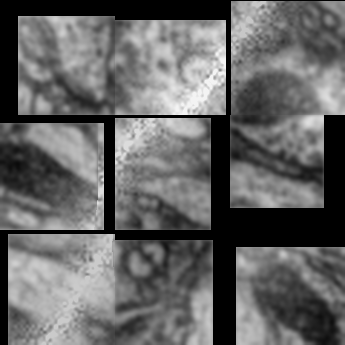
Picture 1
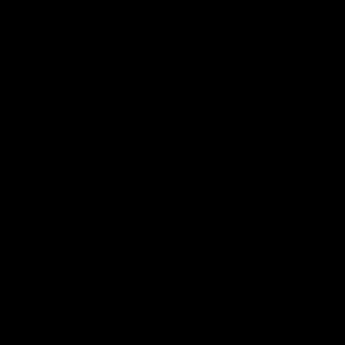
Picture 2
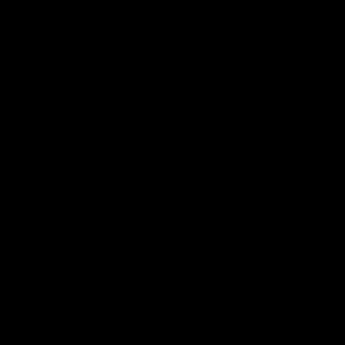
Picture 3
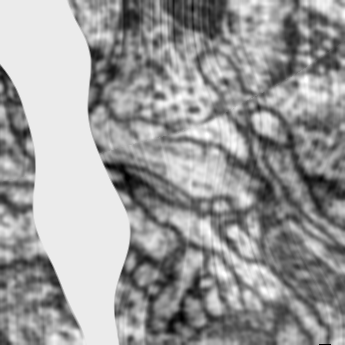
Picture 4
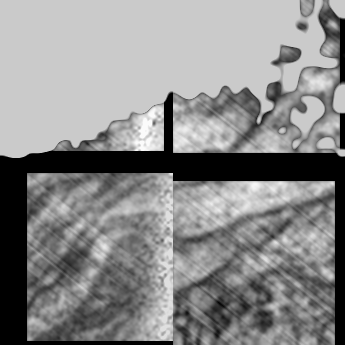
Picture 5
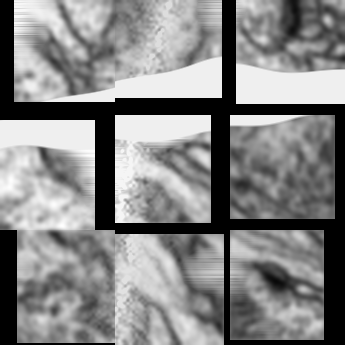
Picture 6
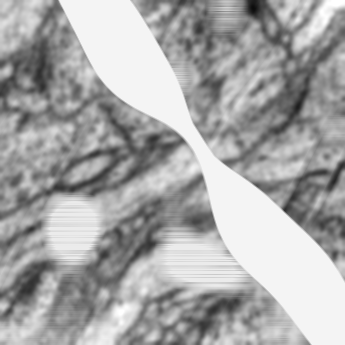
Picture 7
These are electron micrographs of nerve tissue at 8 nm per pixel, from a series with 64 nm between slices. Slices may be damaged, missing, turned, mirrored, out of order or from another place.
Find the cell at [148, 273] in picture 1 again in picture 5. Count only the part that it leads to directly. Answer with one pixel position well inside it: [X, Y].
[201, 301]

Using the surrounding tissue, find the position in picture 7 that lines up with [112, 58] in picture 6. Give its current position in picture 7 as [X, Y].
[267, 47]

